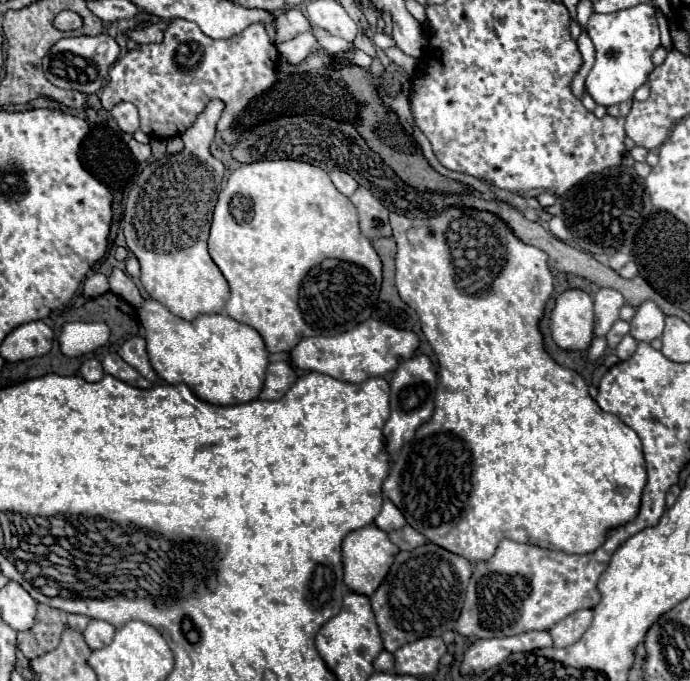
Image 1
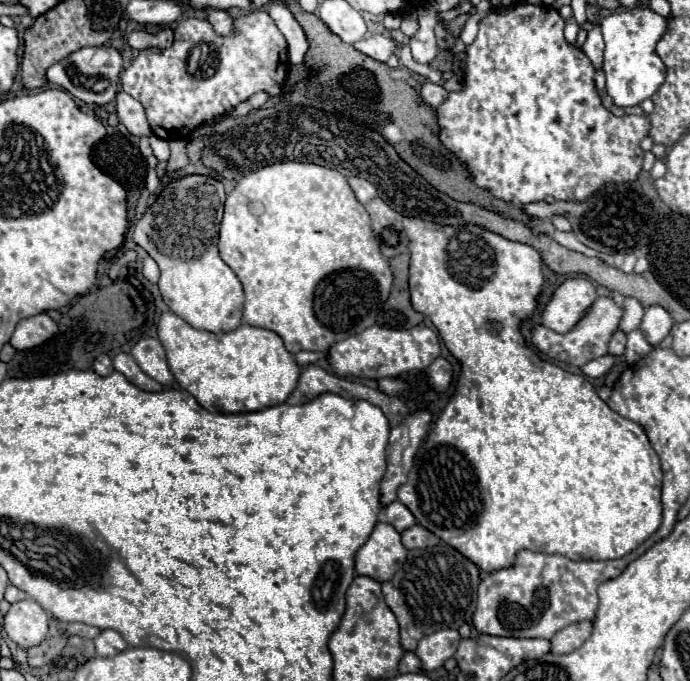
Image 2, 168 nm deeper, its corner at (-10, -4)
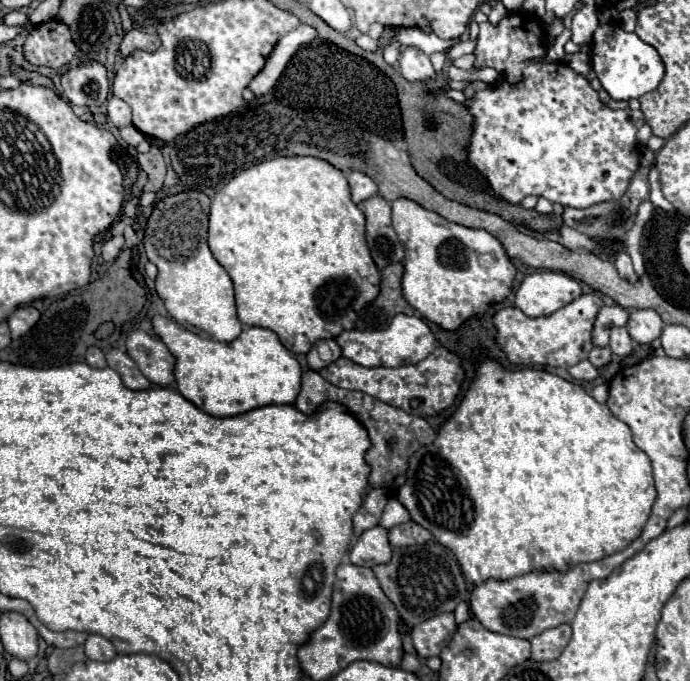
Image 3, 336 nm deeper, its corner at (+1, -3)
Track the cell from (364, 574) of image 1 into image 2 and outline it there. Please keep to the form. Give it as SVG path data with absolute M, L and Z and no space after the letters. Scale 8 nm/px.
M378 523L356 553L356 573L384 583L402 567L406 555L408 551L400 541L400 533L388 523Z

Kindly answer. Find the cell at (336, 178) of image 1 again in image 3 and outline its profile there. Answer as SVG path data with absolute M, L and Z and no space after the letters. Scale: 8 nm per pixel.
M351 172L349 174L349 188L351 188L351 200L355 204L361 204L363 200L377 194L375 182L369 176L361 174L361 172Z

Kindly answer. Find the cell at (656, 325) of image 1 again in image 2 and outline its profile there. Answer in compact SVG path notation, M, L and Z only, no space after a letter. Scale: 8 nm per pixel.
M652 305L646 309L644 317L642 317L642 323L640 323L640 331L644 333L644 337L648 339L648 343L652 347L656 347L672 329L674 321L670 317L670 313L660 307L660 305Z

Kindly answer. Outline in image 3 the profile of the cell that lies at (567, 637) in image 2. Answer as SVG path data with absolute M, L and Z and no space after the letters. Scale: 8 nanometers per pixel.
M569 624L549 628L549 630L533 636L529 640L531 642L531 658L537 662L557 658L561 654L561 650L569 644L569 638L571 638L571 626Z

